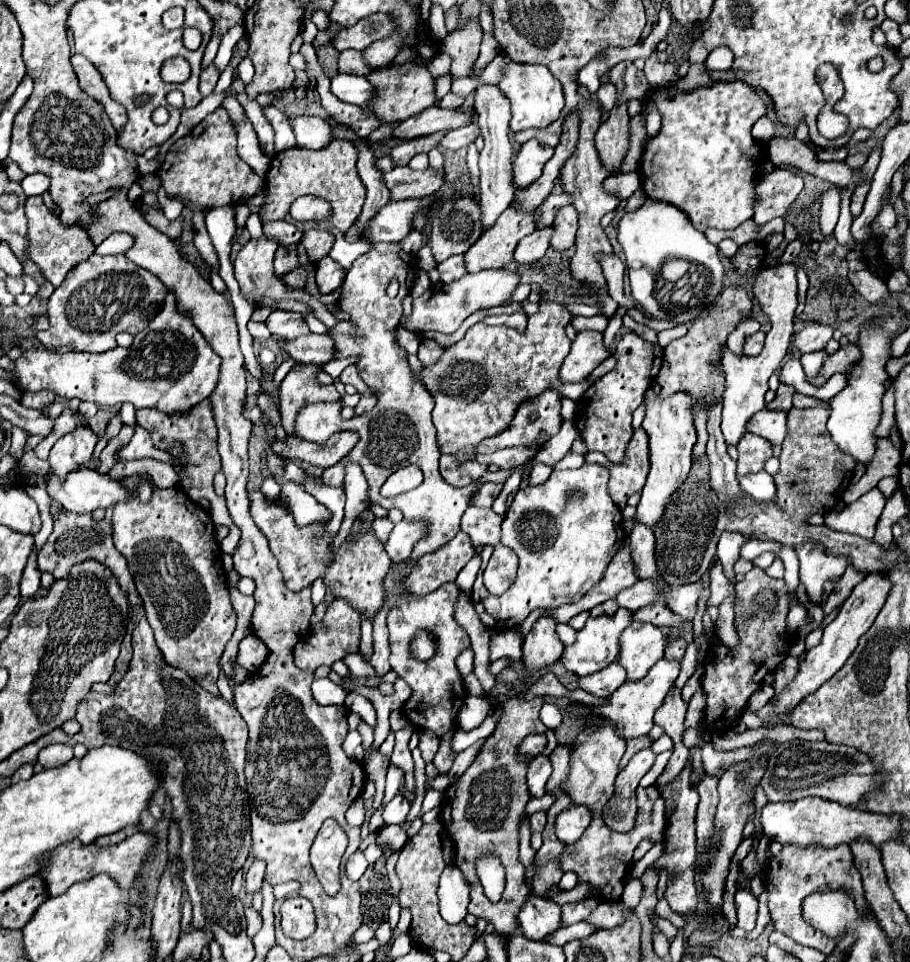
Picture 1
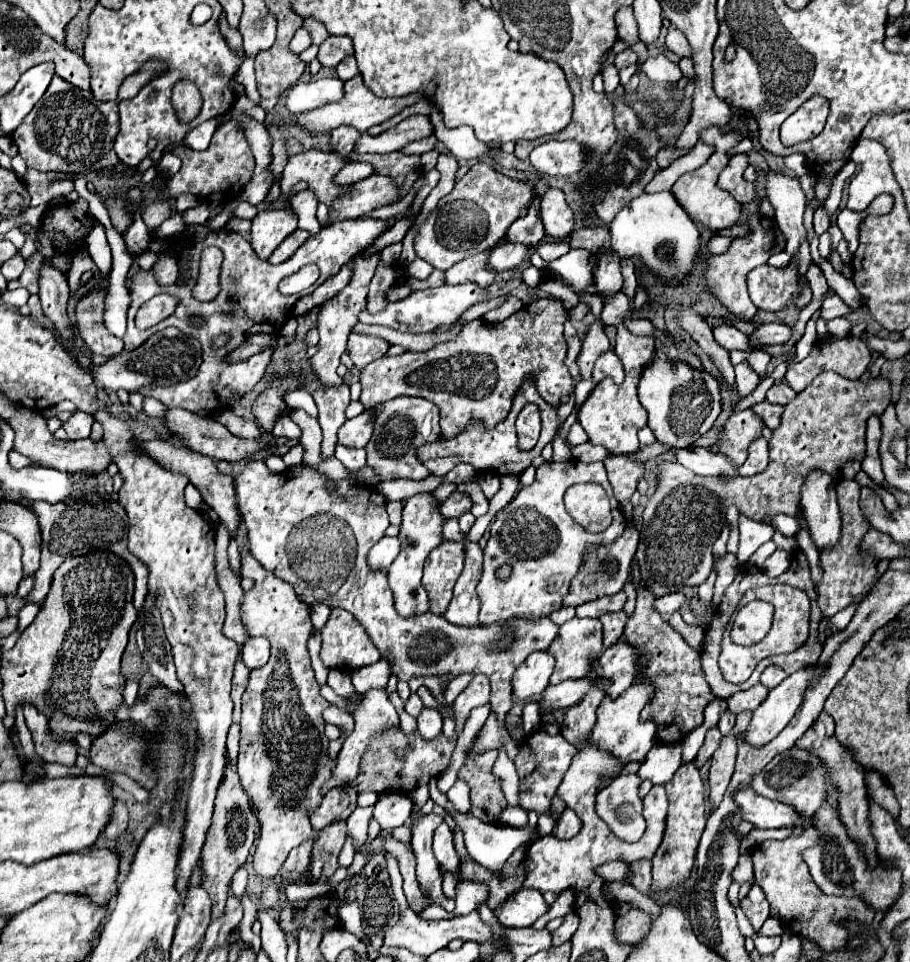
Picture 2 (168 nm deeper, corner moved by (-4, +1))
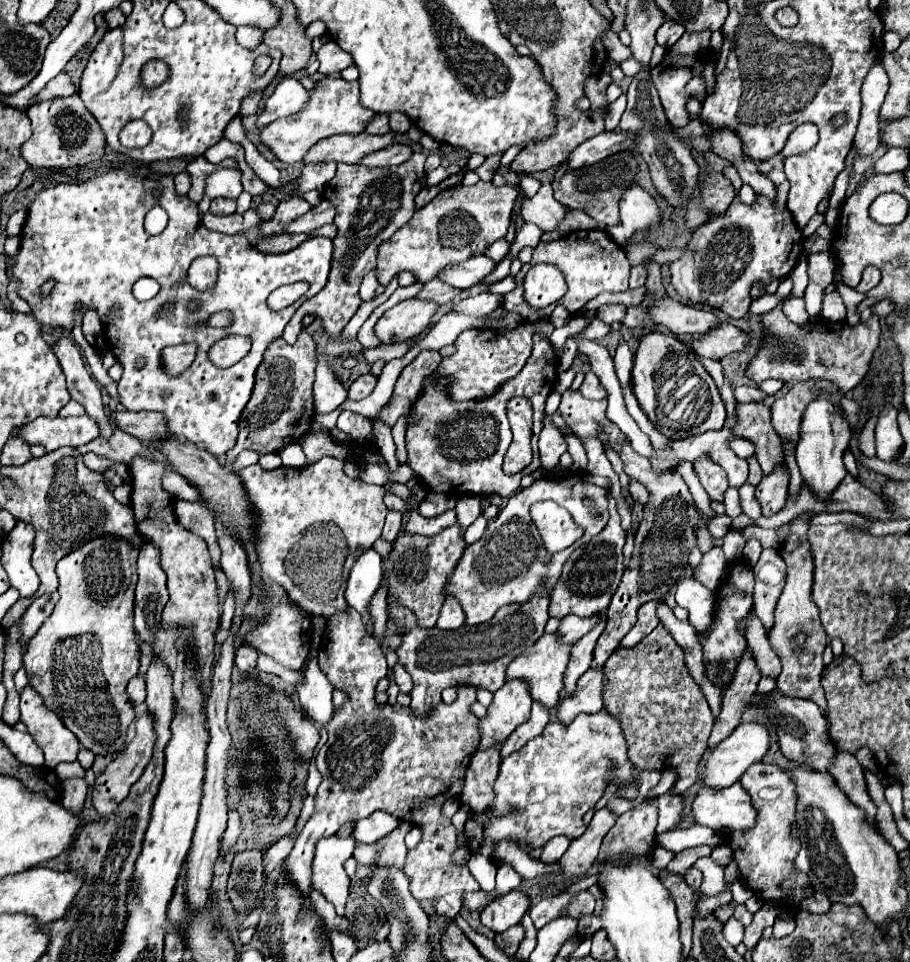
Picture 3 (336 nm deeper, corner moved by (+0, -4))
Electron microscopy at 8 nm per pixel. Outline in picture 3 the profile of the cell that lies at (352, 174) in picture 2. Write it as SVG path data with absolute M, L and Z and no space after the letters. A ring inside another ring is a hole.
M248 209L246 213L242 215L226 215L226 217L218 217L218 215L212 215L212 213L204 213L202 217L202 225L206 229L212 229L212 231L220 231L220 233L228 233L228 235L234 235L234 233L246 233L248 229L256 227L260 221L256 209Z

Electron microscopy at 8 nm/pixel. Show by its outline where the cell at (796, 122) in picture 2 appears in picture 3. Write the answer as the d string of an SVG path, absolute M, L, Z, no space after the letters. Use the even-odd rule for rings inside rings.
M798 125L786 142L780 155L762 161L758 169L766 175L770 175L772 181L776 181L776 187L780 191L776 205L768 199L758 195L758 201L754 205L744 205L738 197L730 203L728 211L708 223L704 223L700 229L694 231L688 247L690 251L674 261L670 265L672 285L680 293L680 297L688 299L690 303L708 305L712 309L722 311L724 315L732 319L742 319L748 315L750 309L750 287L756 281L764 281L766 285L774 279L786 277L792 267L798 263L800 253L804 249L804 237L800 229L792 221L792 213L786 209L786 197L788 197L788 179L784 175L782 159L786 155L804 153L812 149L818 143L818 129L816 125Z

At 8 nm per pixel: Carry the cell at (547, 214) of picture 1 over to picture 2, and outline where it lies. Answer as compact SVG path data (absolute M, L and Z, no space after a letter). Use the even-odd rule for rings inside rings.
M536 196L530 204L528 216L518 218L506 232L506 240L512 244L528 244L528 246L538 246L540 240L544 238L544 226L538 216L538 206L540 206L540 196Z

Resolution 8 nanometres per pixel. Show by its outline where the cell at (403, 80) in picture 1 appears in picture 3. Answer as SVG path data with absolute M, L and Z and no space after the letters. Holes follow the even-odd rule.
M324 77L312 89L310 95L312 95L310 103L304 111L300 111L292 117L286 117L286 119L278 119L278 121L266 125L262 131L262 141L284 163L302 161L304 153L308 153L308 149L312 149L312 145L316 145L318 141L322 141L326 137L340 135L340 133L360 135L376 115L372 109L366 109L360 105L360 86L357 80L348 83L340 77Z

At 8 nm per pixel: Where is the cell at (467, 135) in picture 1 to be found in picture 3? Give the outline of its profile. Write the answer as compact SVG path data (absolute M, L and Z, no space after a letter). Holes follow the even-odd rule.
M394 143L390 147L384 147L368 157L362 159L362 165L368 167L390 167L390 165L402 165L404 161L408 161L408 157L412 157L414 149L410 145L400 145Z

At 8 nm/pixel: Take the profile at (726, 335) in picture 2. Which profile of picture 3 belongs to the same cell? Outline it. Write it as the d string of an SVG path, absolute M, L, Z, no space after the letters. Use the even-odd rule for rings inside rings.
M674 299L656 301L650 309L650 317L654 323L662 323L672 333L704 335L712 331L712 327L720 325L718 317L712 311L682 305L680 301L674 301Z

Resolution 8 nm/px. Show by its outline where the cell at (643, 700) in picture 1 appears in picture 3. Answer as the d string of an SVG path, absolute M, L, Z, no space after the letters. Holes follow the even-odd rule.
M606 709L592 715L580 715L570 725L562 725L558 721L548 723L540 737L534 737L532 741L528 741L524 749L512 753L512 757L502 759L500 773L494 783L496 799L490 805L494 815L492 817L488 817L486 813L474 815L472 819L466 821L468 835L476 839L472 845L472 851L490 855L488 845L500 839L524 841L532 849L542 847L548 839L556 835L566 835L570 839L576 839L586 831L584 815L602 797L608 777L618 777L622 783L628 783L634 771L636 767L632 767L632 763L628 761L628 747L624 741L624 733L620 729L620 721L616 721L616 717L612 717Z

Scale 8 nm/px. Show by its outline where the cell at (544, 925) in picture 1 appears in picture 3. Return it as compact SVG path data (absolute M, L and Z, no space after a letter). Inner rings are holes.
M510 891L508 895L484 907L484 911L480 913L482 925L492 929L494 933L504 933L512 925L518 925L522 917L530 911L530 907L532 907L532 901L526 893Z

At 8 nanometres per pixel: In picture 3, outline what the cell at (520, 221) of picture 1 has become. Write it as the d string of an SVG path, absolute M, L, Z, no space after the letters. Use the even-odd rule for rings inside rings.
M434 277L432 281L428 281L422 287L422 291L418 293L418 299L432 299L440 305L446 305L460 293L462 293L462 289L452 289L450 285L444 285L444 281L440 281L440 277Z

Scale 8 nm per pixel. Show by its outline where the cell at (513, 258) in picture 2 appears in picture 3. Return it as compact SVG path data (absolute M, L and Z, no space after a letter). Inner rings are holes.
M476 255L476 257L470 257L468 261L464 261L464 263L450 265L438 277L444 279L452 287L470 289L472 285L476 285L484 277L488 277L494 269L496 269L494 261L488 261L488 257L484 257L484 255Z

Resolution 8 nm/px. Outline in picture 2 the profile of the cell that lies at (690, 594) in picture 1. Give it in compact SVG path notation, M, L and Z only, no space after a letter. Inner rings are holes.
M676 592L676 594L666 594L666 596L662 596L662 598L656 600L656 610L660 612L660 616L662 616L664 620L670 620L670 616L672 616L676 610L680 610L686 602L688 602L688 598L686 598L684 594L680 594L680 592Z

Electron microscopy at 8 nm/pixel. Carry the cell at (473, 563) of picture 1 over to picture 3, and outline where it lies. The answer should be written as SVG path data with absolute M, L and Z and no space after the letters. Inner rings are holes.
M480 515L480 517L478 517L478 519L476 519L476 521L474 521L474 523L466 530L464 539L467 545L471 545L478 541L484 534L484 531L486 531L487 526L488 520Z

